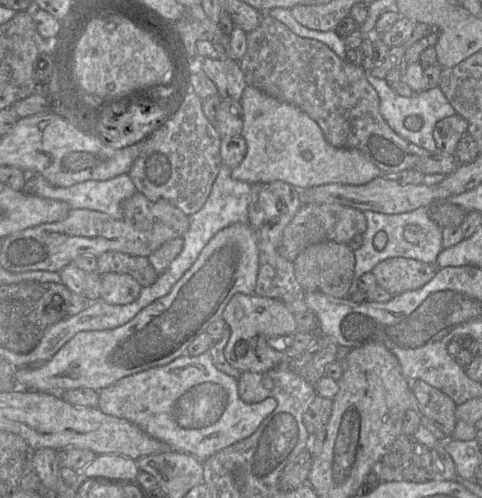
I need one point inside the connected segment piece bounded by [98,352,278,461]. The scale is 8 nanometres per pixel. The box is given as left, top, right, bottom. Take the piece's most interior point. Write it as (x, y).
(189, 404)

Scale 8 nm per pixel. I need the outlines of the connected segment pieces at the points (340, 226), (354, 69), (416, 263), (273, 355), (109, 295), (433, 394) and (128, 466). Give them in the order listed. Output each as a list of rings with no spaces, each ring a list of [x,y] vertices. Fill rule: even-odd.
[[[302,204],[294,218],[284,229],[279,253],[294,263],[296,257],[311,245],[323,241],[349,244],[355,236],[362,235],[366,229],[366,216],[359,209],[341,204]]]
[[[263,13],[256,29],[247,33],[247,50],[239,61],[246,84],[278,100],[293,104],[317,122],[328,143],[336,148],[356,149],[382,172],[401,172],[413,169],[432,154],[394,132],[380,113],[378,93],[369,83],[362,66],[342,60],[327,45],[294,34],[282,22]]]
[[[388,258],[371,271],[377,284],[392,296],[417,290],[434,278],[439,267],[412,258]]]
[[[234,294],[222,313],[222,319],[230,330],[229,340],[224,348],[225,358],[241,372],[266,372],[289,361],[283,351],[270,346],[270,340],[297,332],[294,315],[294,312],[277,299],[255,294]]]
[[[109,272],[102,275],[100,299],[112,305],[134,302],[142,286],[131,275]]]
[[[422,380],[411,381],[420,415],[430,419],[447,437],[451,437],[457,422],[457,404],[448,395]]]
[[[101,454],[88,464],[81,476],[103,475],[122,479],[137,479],[140,469],[136,460],[117,454]]]

